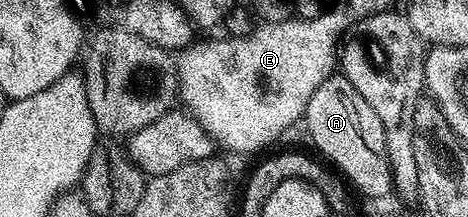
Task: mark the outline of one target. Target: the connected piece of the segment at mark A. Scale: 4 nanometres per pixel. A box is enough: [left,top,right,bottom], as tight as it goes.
[303,76,393,198]

